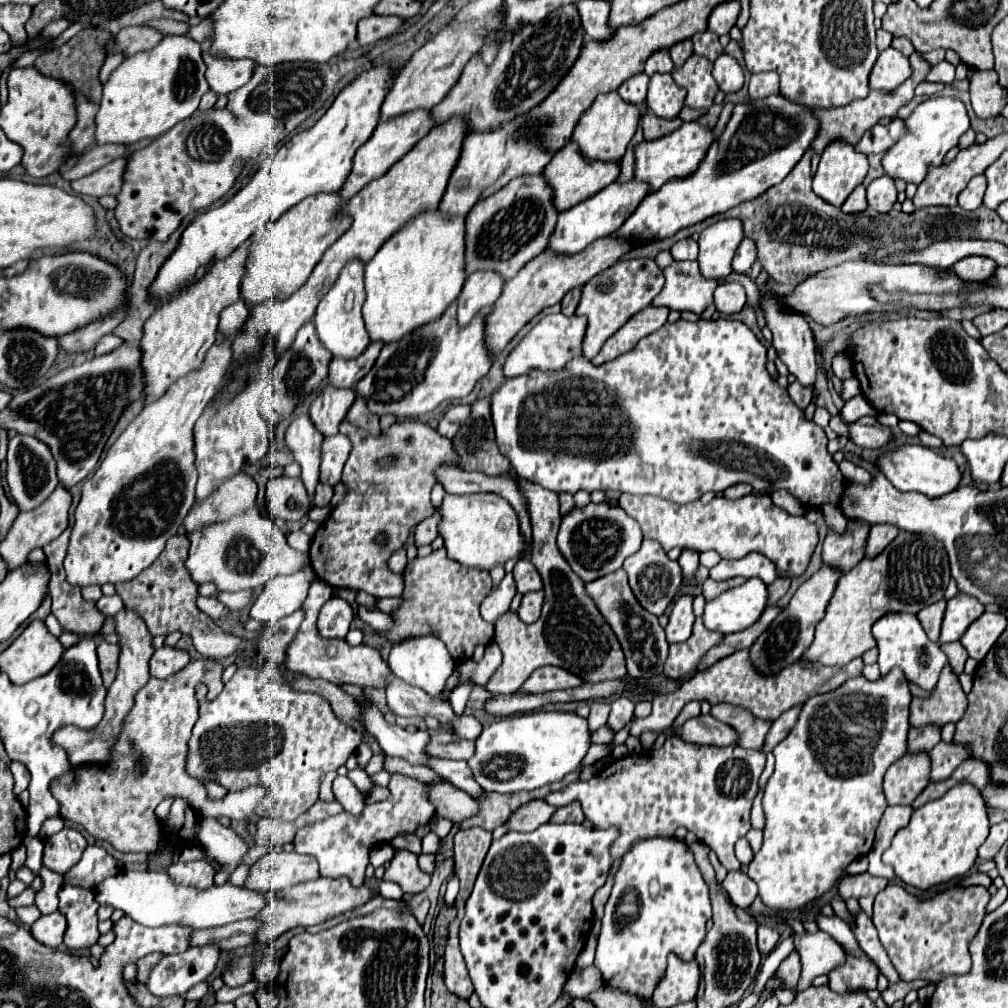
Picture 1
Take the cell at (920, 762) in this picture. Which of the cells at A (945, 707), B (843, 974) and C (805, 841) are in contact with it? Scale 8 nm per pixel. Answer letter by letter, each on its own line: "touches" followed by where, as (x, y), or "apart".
A: apart
B: apart
C: touches (884, 775)

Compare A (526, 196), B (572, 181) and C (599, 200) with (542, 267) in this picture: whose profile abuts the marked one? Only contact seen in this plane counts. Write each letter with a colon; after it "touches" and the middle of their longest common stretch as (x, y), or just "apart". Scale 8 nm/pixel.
A: touches (524, 266)
B: apart
C: touches (577, 252)

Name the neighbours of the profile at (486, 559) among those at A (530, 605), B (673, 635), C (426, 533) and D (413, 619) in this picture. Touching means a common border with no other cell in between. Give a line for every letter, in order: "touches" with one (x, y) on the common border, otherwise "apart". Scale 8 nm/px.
A: apart
B: apart
C: touches (440, 521)
D: touches (460, 562)

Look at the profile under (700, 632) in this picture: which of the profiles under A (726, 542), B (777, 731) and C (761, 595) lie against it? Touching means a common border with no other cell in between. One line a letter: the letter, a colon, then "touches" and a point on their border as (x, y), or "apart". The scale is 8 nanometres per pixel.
A: apart
B: apart
C: touches (710, 629)

